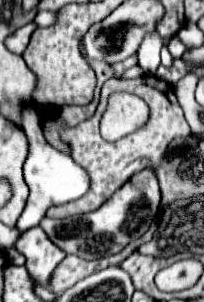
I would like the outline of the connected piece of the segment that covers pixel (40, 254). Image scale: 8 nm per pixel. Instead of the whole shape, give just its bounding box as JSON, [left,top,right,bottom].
[16,227,66,285]

